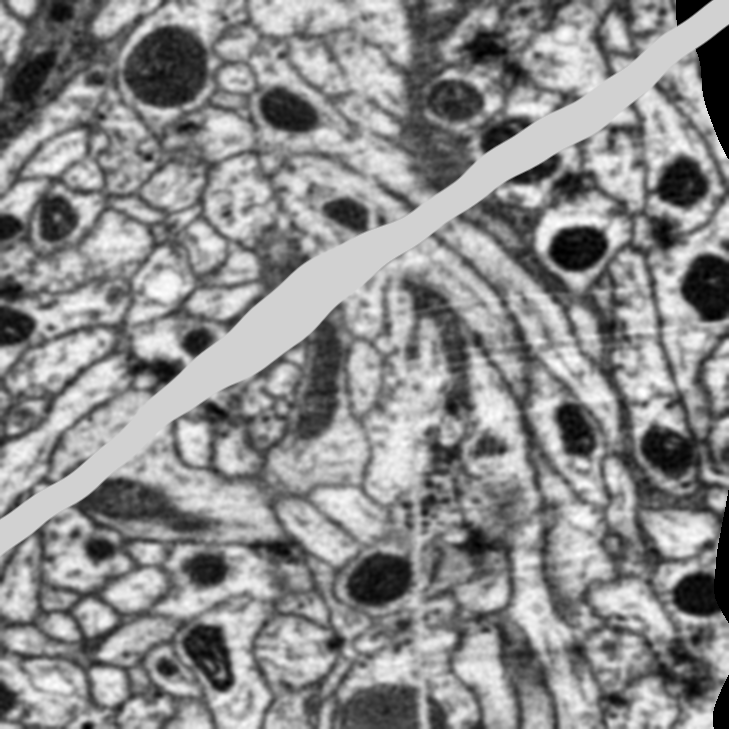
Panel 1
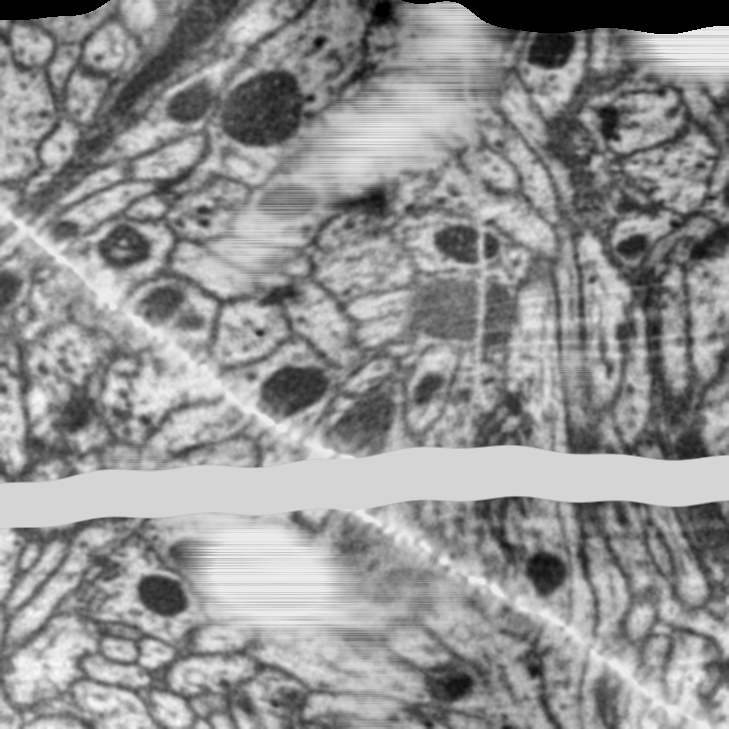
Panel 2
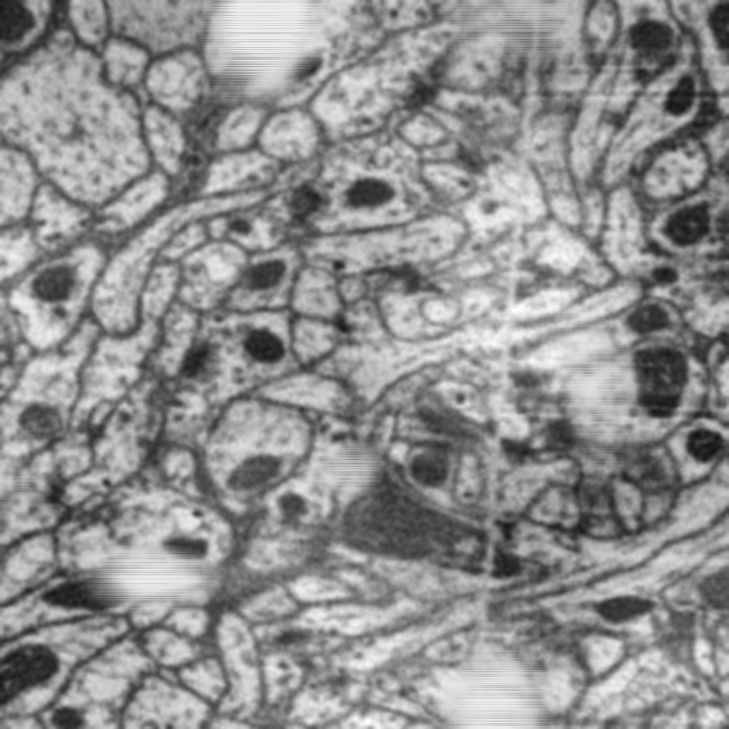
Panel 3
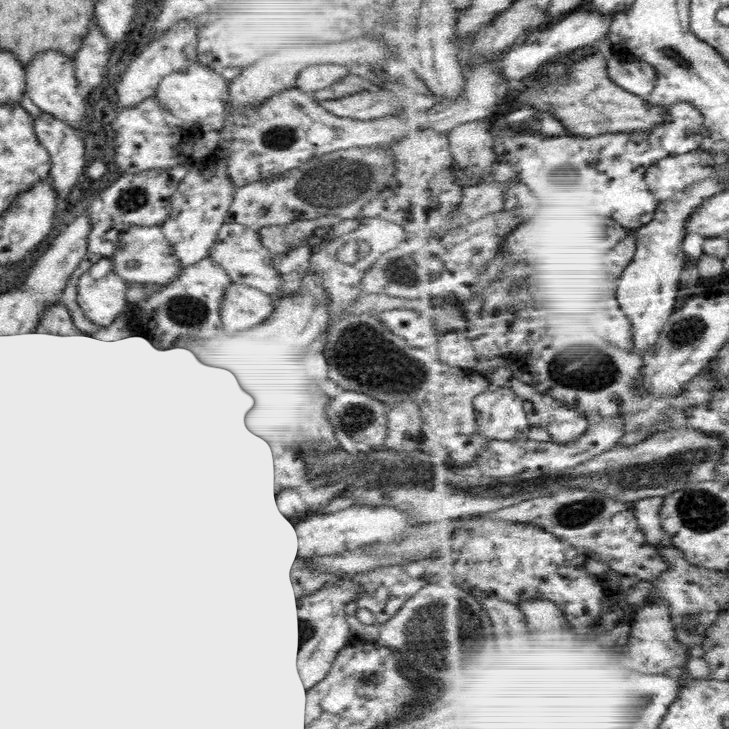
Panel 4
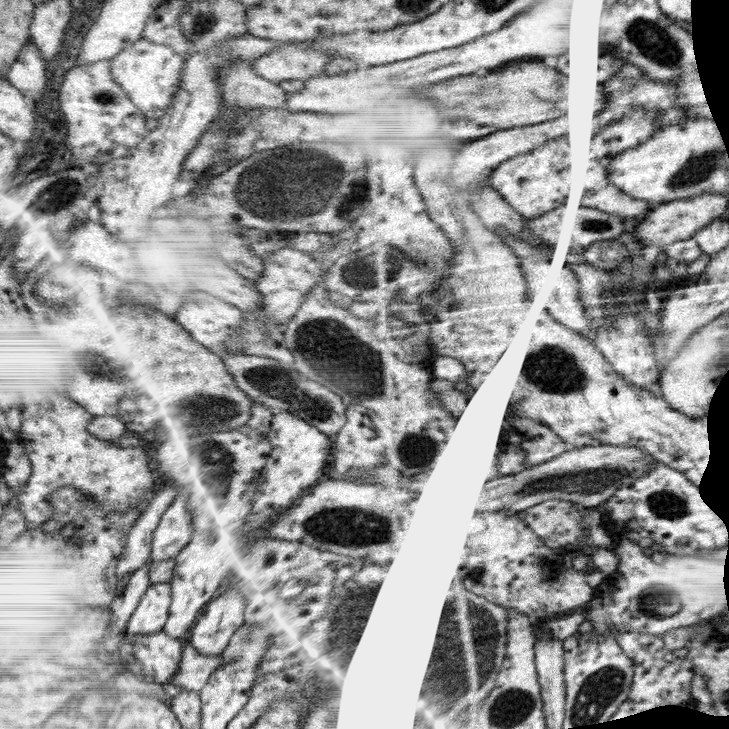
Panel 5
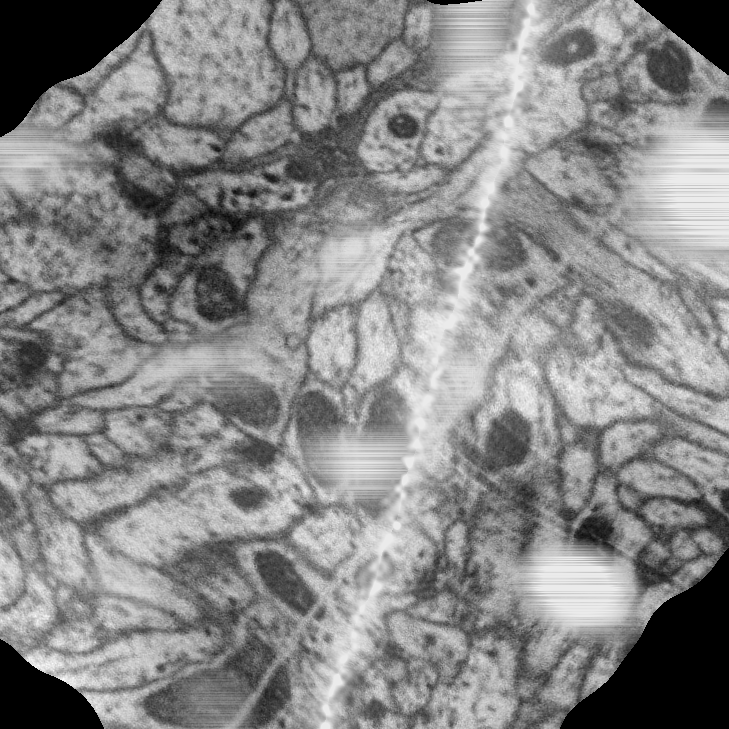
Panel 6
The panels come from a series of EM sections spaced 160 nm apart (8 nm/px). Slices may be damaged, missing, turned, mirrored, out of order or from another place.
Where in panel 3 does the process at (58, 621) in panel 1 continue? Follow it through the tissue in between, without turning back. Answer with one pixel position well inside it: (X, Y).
(149, 613)

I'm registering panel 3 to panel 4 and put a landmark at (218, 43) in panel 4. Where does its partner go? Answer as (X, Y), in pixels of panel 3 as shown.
(343, 86)

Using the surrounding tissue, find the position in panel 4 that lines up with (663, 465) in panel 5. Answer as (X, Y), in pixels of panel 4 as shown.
(690, 463)

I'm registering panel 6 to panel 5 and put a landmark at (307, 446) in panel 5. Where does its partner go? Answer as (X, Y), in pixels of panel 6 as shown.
(292, 491)

